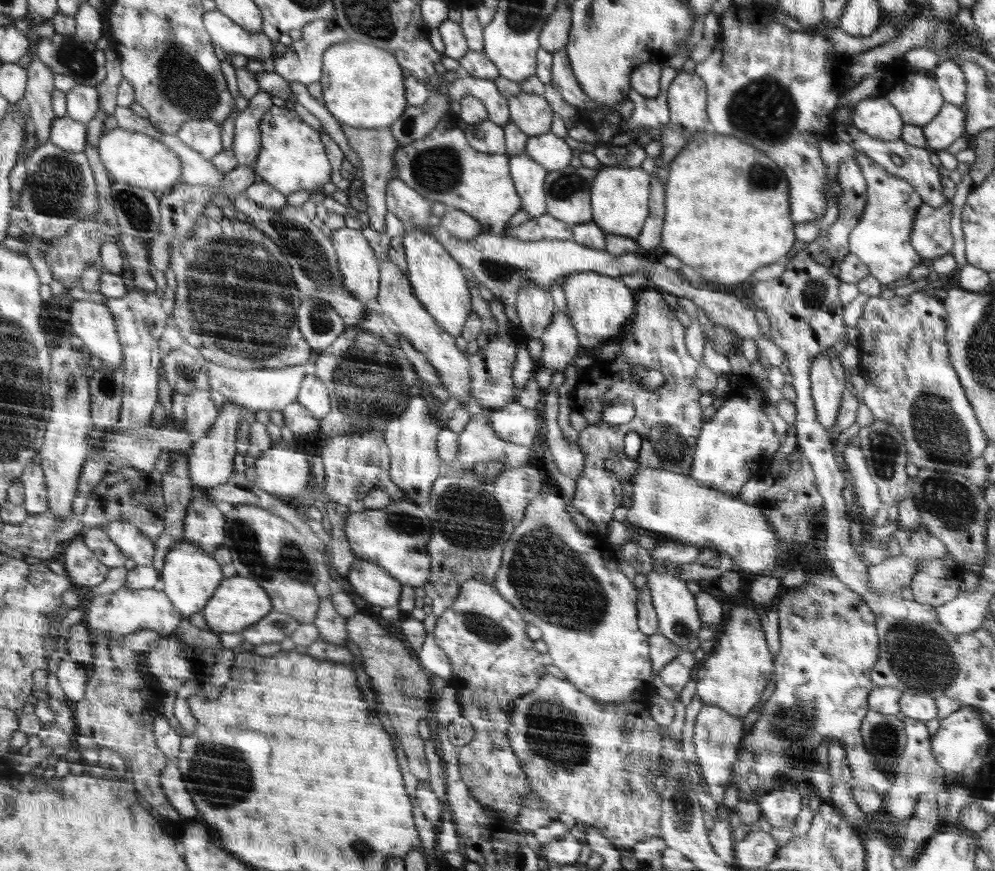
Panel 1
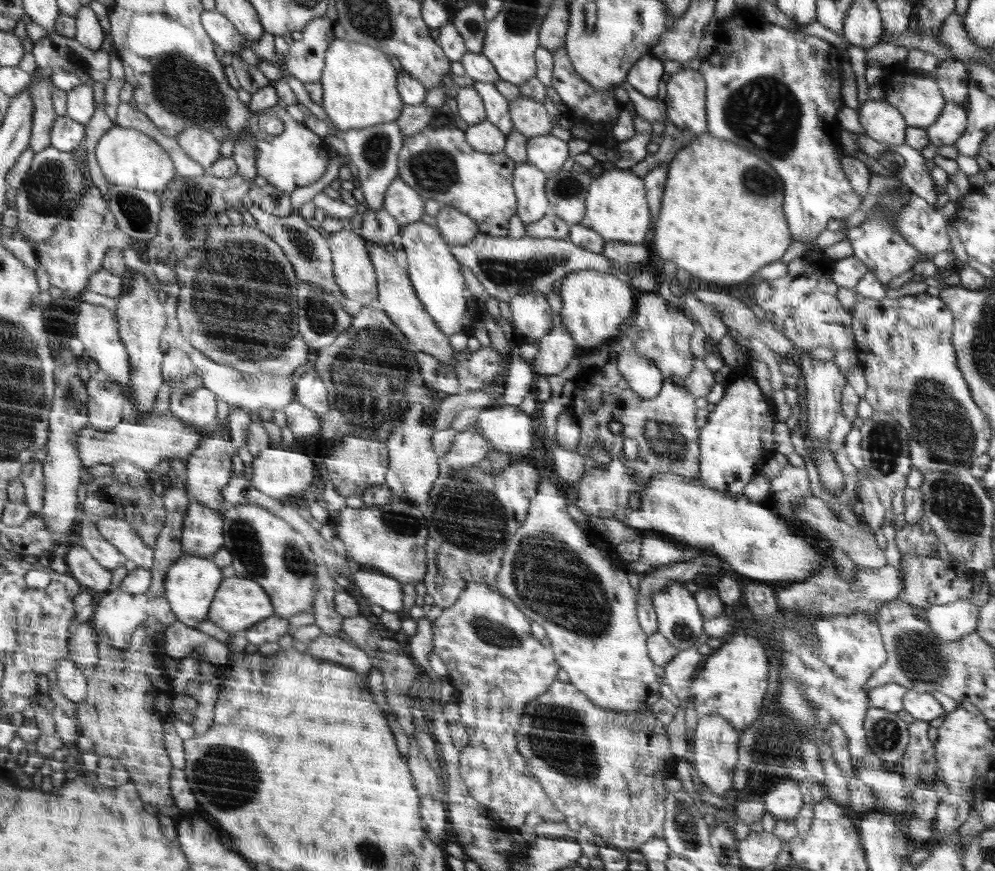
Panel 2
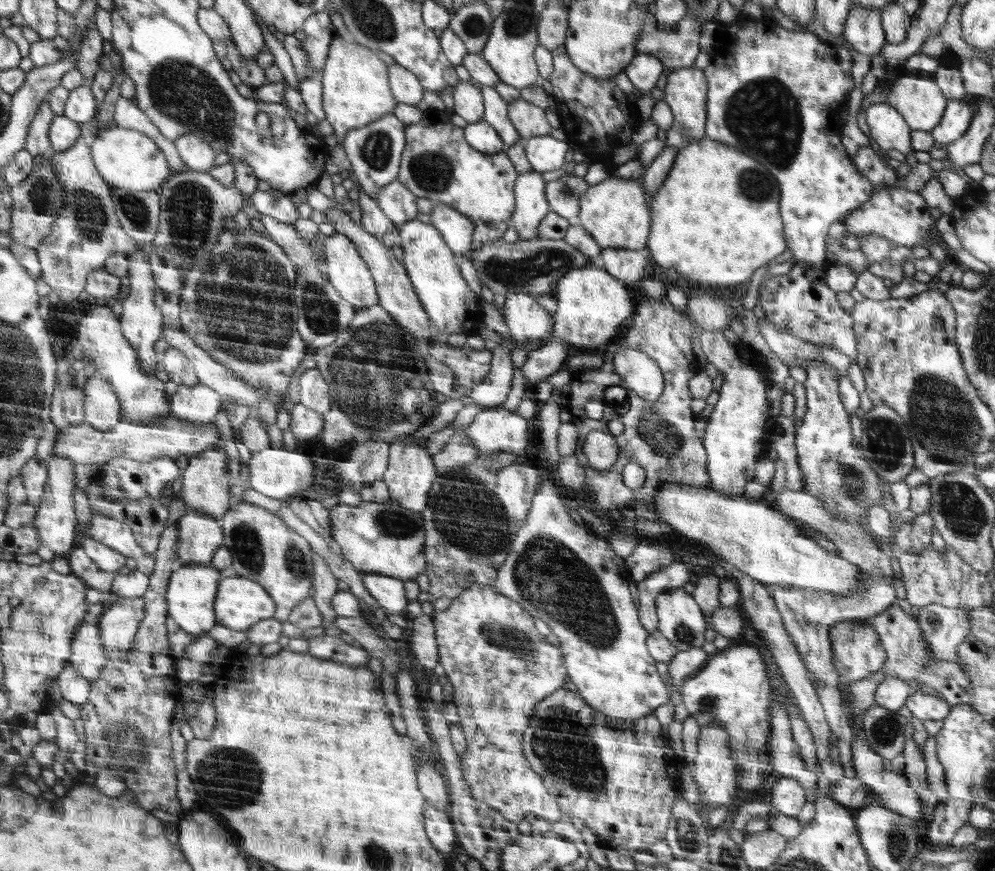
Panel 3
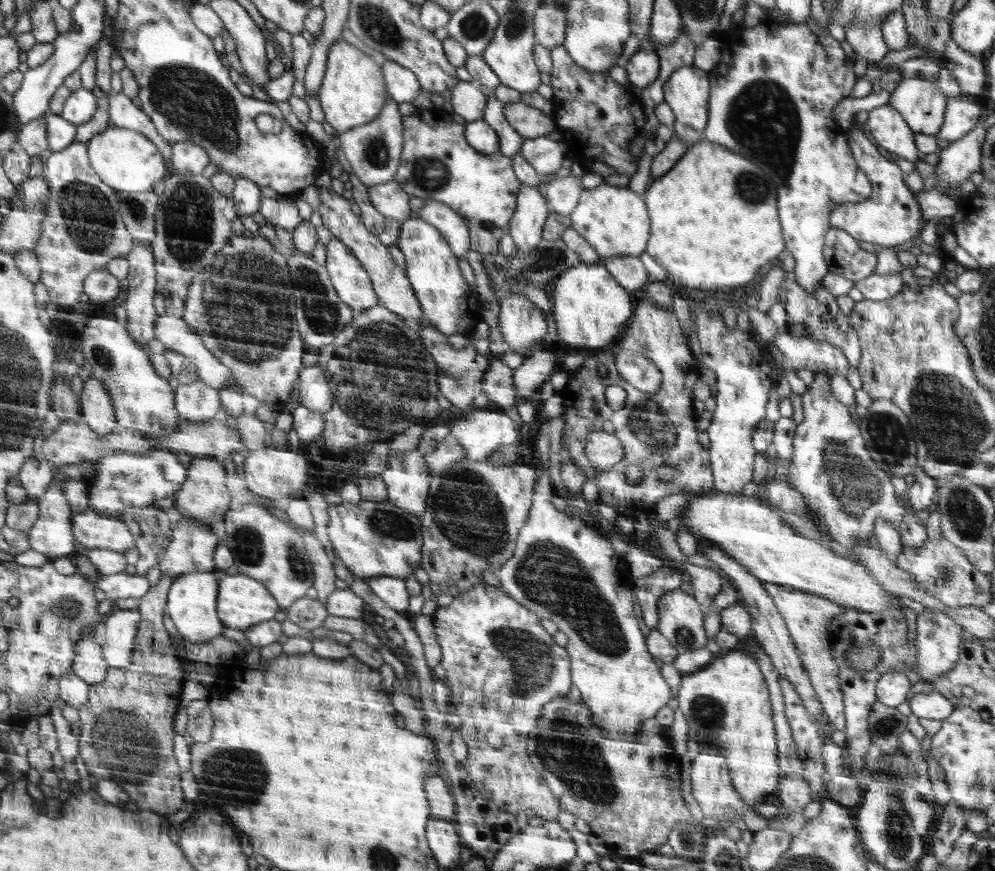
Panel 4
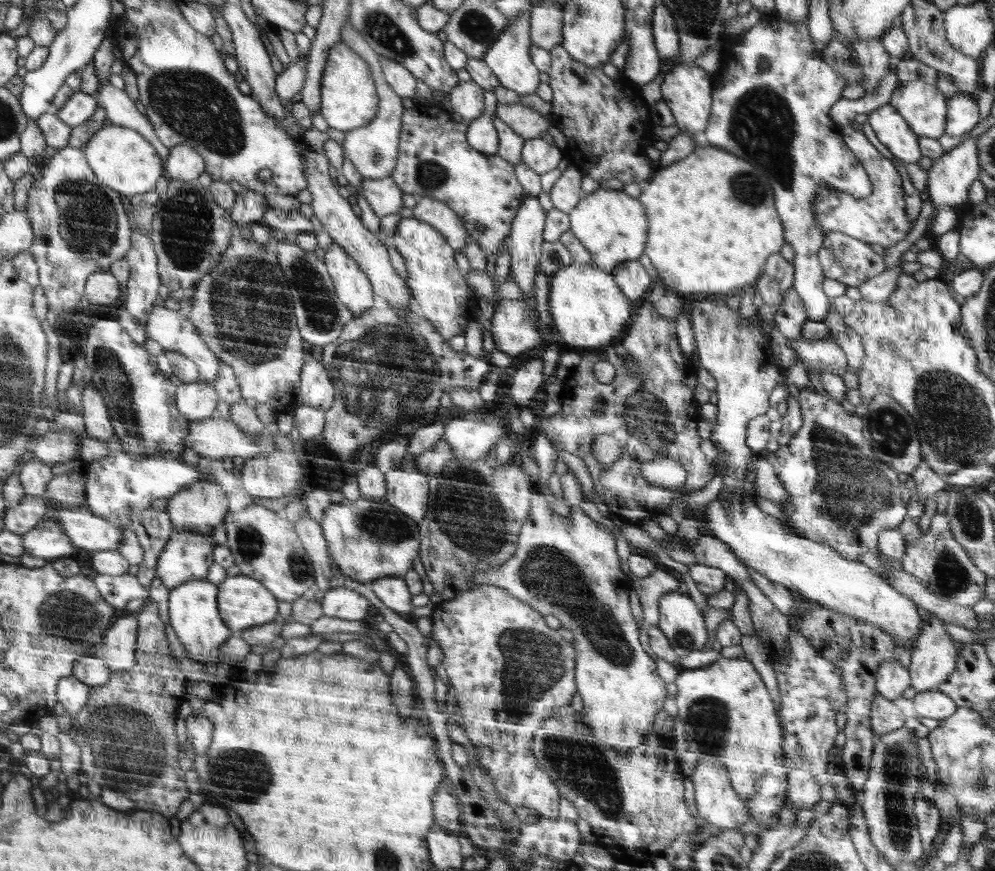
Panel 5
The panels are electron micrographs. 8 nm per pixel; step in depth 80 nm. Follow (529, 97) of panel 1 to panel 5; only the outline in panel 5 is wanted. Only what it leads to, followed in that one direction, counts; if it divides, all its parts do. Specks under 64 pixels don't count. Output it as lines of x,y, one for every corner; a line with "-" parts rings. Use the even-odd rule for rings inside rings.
497,103
495,114
525,140
541,137
550,128
550,120
522,103

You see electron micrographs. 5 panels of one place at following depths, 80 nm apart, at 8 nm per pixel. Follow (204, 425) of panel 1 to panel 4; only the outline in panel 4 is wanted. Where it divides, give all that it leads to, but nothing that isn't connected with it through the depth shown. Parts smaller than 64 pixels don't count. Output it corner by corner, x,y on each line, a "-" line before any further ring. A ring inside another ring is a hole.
201,381
180,385
176,390
176,409
184,419
210,421
220,408
219,392

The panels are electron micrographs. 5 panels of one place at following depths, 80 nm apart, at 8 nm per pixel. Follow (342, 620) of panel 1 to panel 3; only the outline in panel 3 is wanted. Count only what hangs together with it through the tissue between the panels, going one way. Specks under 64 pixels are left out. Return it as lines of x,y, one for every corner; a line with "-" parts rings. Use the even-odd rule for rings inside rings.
313,554
315,560
315,594
313,601
322,615
322,627
332,626
337,617
332,608
332,597
339,591
336,585
337,578
330,572
326,561
317,554

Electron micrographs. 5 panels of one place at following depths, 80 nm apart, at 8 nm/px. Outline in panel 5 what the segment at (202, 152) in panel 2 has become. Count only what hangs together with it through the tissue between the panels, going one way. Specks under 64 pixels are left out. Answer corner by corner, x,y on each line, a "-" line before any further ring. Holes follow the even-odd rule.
187,144
172,147
166,160
165,168
168,180
197,180
205,170
202,155

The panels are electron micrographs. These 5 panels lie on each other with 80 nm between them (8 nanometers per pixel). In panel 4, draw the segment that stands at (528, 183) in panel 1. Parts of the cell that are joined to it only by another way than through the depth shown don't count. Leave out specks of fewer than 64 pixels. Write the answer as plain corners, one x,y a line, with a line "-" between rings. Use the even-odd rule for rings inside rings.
523,184
518,194
518,208
510,222
510,234
517,246
516,253
534,251
542,239
545,220
550,211
547,199
538,187

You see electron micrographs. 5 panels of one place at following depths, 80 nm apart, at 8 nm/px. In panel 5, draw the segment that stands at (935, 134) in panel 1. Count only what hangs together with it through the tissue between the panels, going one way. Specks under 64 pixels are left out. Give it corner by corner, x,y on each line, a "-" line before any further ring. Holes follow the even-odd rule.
960,92
947,99
947,103
945,133
948,136
962,136
978,126
979,106
973,94

